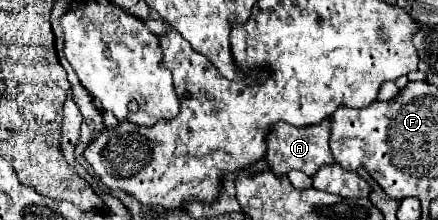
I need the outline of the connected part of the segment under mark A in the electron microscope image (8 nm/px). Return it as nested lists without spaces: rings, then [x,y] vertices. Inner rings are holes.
[[[329,120],[323,124],[319,122],[317,126],[311,128],[295,128],[289,124],[279,124],[267,136],[268,148],[265,160],[269,169],[275,170],[277,174],[287,174],[289,170],[301,170],[307,176],[313,176],[321,166],[335,164],[335,158],[327,142],[329,142]]]

